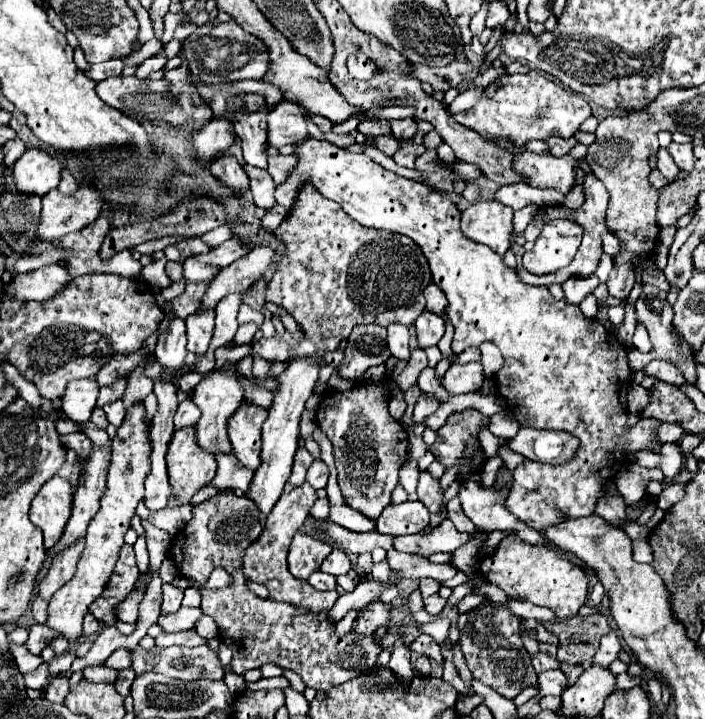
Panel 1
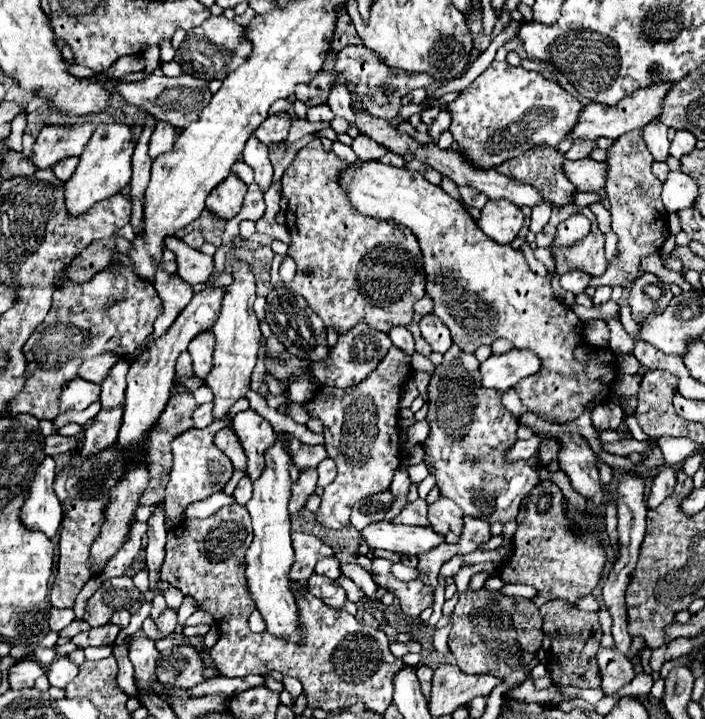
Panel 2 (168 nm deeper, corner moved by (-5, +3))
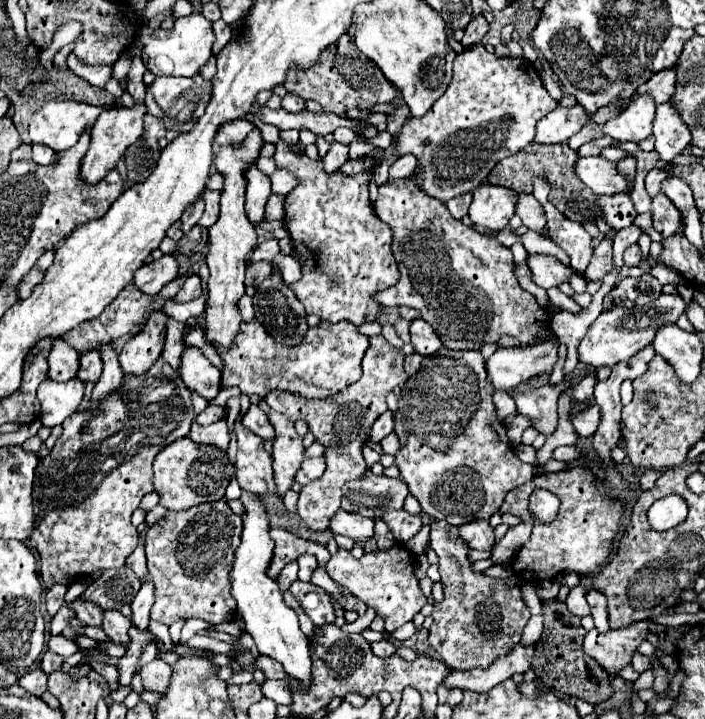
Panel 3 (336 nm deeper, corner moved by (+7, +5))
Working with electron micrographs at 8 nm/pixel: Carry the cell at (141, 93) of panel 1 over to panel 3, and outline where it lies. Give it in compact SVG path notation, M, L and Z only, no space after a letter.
M200 75L194 77L156 77L152 85L146 87L148 93L154 95L156 103L160 105L162 113L164 113L164 123L170 131L186 131L192 123L196 123L196 119L204 113L206 101L212 93L212 85L210 81L204 81Z

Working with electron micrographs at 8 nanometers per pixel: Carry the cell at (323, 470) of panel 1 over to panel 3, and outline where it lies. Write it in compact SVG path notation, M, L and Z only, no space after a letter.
M324 457L304 459L300 471L296 473L296 481L298 481L300 485L308 485L308 483L320 479L322 473L324 473L324 469L326 469L326 465L324 465Z

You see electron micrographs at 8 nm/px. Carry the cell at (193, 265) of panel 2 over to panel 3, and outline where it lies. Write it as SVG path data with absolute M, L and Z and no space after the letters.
M162 255L162 259L152 261L140 271L136 271L136 287L140 287L148 295L156 295L166 283L174 281L178 277L178 259L174 255Z

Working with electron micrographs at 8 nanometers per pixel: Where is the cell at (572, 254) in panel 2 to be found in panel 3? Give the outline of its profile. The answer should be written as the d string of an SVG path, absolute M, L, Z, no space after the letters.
M552 203L544 205L544 217L548 237L566 251L574 271L584 275L592 257L592 237L588 235L584 225L574 225L574 221L562 215L556 207L552 207Z

